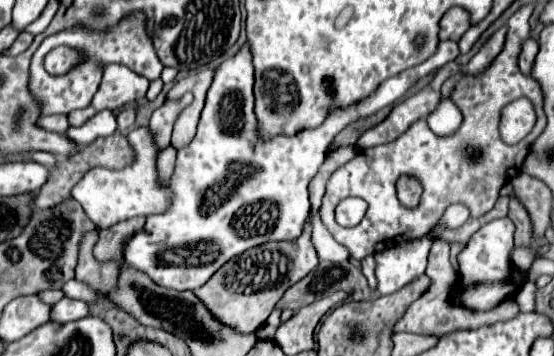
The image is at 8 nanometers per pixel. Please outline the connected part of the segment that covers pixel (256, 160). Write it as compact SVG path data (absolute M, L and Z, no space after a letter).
M245 44L237 56L225 60L217 68L213 84L207 92L197 134L187 146L177 150L175 172L169 182L171 204L163 214L147 216L143 230L125 244L123 266L147 274L149 278L153 278L153 282L165 288L179 292L195 290L203 286L227 260L243 254L253 246L279 240L297 240L297 236L301 236L303 232L303 226L311 210L307 186L311 178L317 174L319 166L323 164L329 142L333 142L335 134L343 130L347 124L401 100L405 92L411 88L411 84L415 84L419 78L431 75L431 72L419 72L421 67L422 64L401 72L399 76L387 78L383 84L377 86L373 94L359 100L357 104L331 110L325 122L317 128L301 130L295 136L273 136L265 140L263 136L259 136L257 116L253 112L253 64L251 52Z

